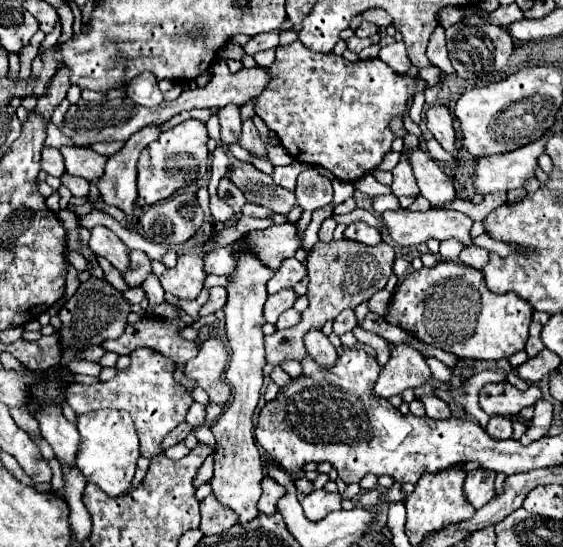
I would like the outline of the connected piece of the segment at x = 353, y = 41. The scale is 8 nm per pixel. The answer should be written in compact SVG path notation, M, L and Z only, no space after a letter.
M376 34L376 36L372 36L372 38L358 38L358 36L354 36L354 38L350 38L350 40L346 40L346 44L348 44L348 50L352 50L352 52L362 52L366 46L372 46L372 44L378 44L378 40L380 40L380 36Z

